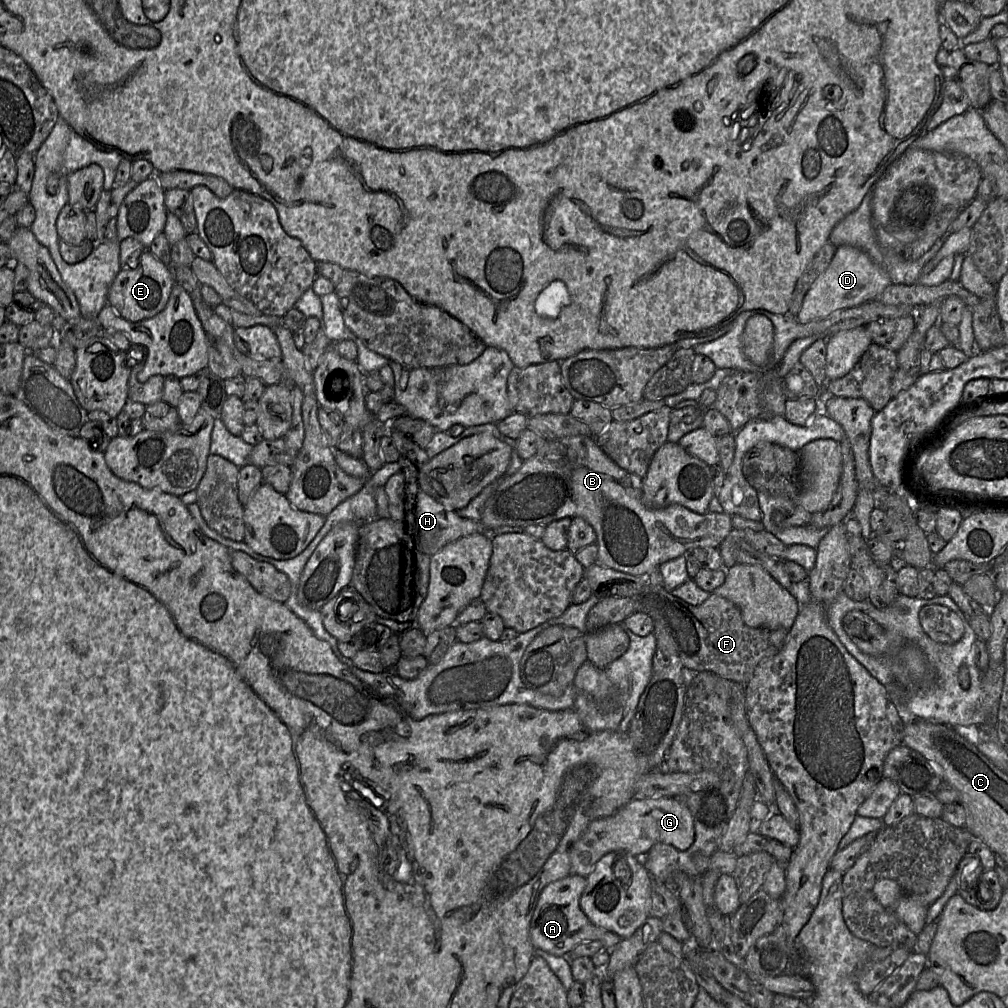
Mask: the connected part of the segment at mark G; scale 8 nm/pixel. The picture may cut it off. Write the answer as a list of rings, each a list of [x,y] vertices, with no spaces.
[[[635,797],[613,815],[592,821],[570,847],[571,874],[587,878],[596,862],[607,853],[624,851],[643,857],[657,843],[665,843],[679,850],[688,849],[695,839],[692,814],[681,798]]]

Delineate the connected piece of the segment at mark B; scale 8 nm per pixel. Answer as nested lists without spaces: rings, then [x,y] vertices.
[[[578,435],[564,437],[558,440],[546,440],[545,443],[537,450],[536,454],[533,457],[523,460],[521,467],[515,473],[504,477],[501,485],[496,489],[496,491],[489,497],[489,499],[485,503],[481,523],[486,527],[487,530],[493,530],[494,528],[499,526],[547,526],[551,522],[566,517],[582,517],[589,524],[592,525],[592,527],[595,529],[597,533],[597,563],[599,563],[602,566],[623,571],[634,576],[647,576],[653,570],[659,568],[659,566],[662,563],[676,558],[680,555],[686,554],[688,551],[691,551],[697,547],[719,548],[722,541],[726,538],[726,536],[730,533],[732,529],[732,516],[725,512],[717,513],[708,511],[703,514],[698,514],[681,505],[670,505],[664,508],[651,509],[643,504],[642,492],[643,478],[620,468],[602,451],[602,449],[597,444],[595,437]]]

